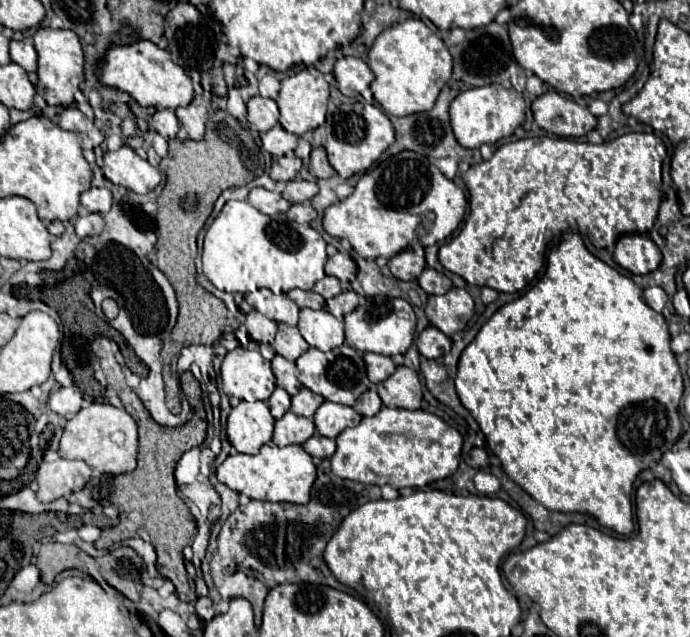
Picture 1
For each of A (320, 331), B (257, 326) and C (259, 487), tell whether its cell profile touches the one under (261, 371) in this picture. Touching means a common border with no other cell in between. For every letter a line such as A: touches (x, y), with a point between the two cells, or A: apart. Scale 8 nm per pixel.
A: apart
B: touches (250, 334)
C: apart

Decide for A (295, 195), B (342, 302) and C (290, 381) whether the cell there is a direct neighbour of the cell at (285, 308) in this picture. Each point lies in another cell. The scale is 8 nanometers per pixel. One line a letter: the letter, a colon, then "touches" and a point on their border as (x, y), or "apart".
A: apart
B: apart
C: apart

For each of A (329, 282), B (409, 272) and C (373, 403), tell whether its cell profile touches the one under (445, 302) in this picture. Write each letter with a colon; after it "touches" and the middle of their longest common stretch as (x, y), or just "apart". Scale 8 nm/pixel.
A: apart
B: apart
C: apart

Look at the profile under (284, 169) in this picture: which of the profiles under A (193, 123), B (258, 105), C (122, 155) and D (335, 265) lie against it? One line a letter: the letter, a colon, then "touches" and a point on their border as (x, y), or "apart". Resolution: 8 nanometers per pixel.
A: apart
B: apart
C: apart
D: apart

